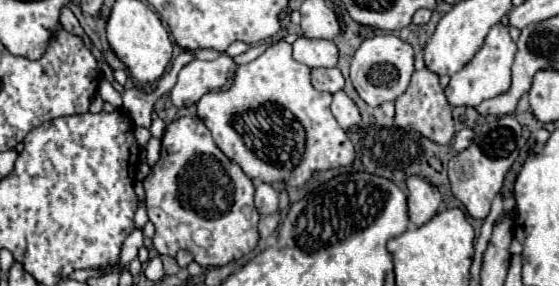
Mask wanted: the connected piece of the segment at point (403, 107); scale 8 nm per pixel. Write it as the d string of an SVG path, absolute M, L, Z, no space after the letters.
M423 69L423 71L413 73L409 89L395 101L395 125L401 129L413 129L439 145L447 145L455 135L451 111L453 109L447 103L445 93L439 85L439 77L433 71Z

